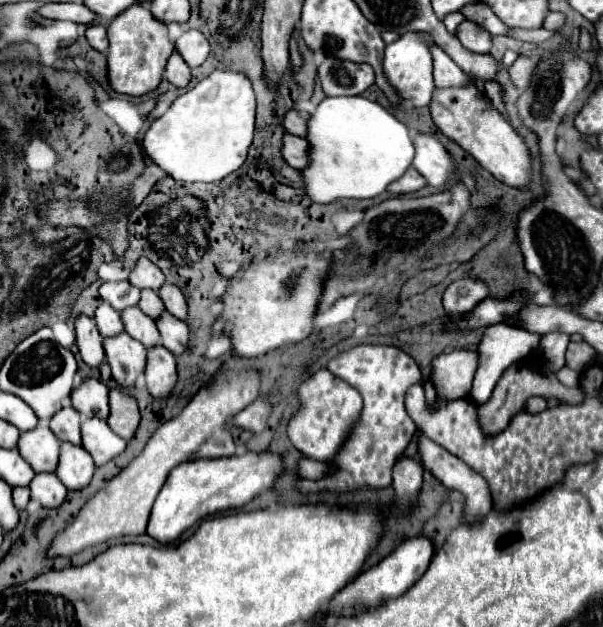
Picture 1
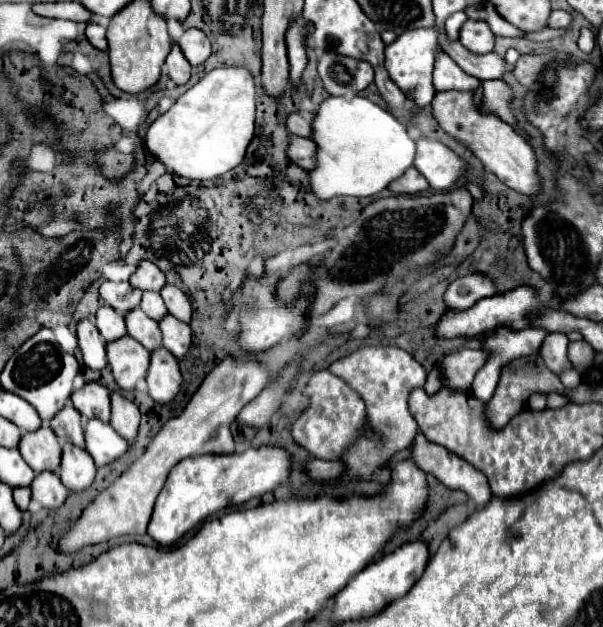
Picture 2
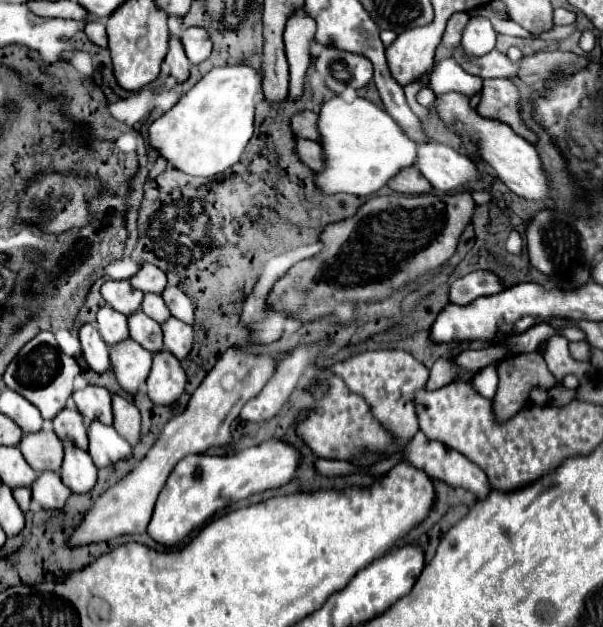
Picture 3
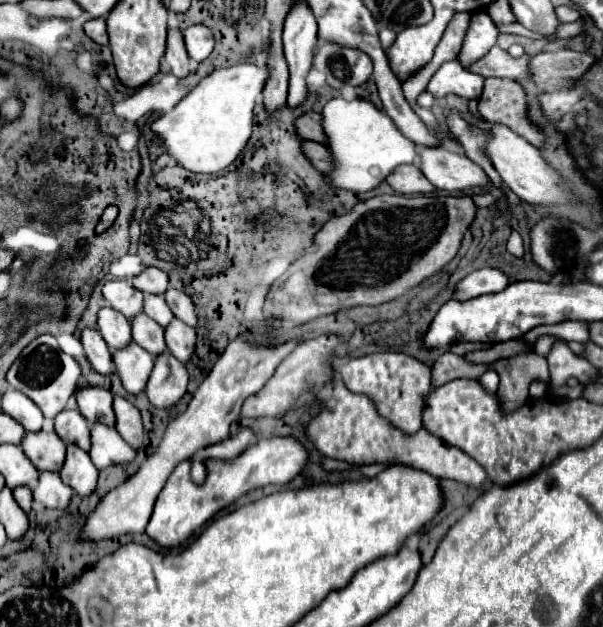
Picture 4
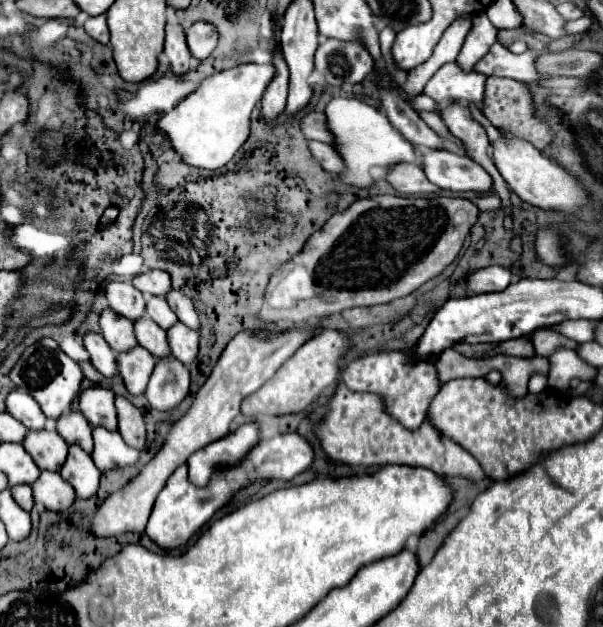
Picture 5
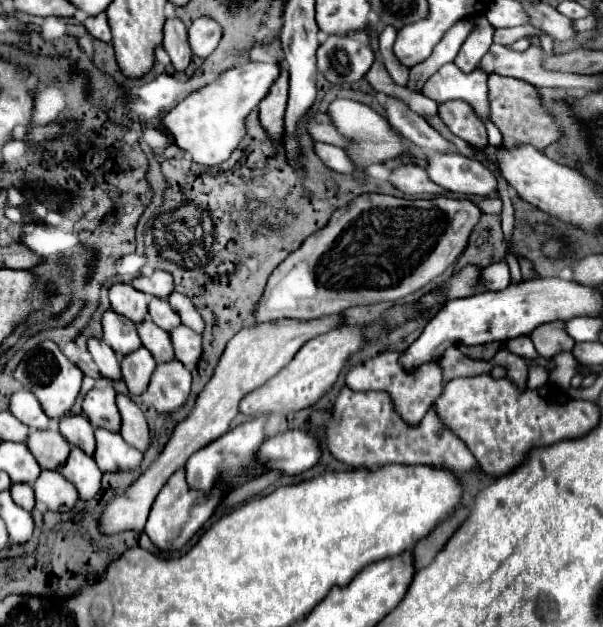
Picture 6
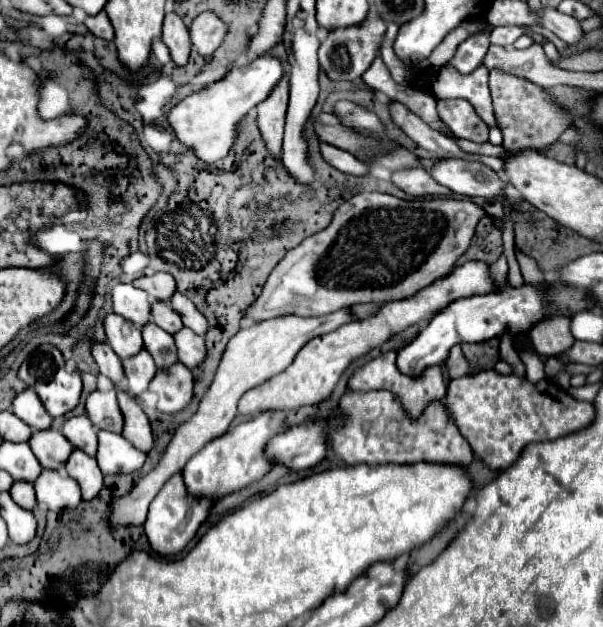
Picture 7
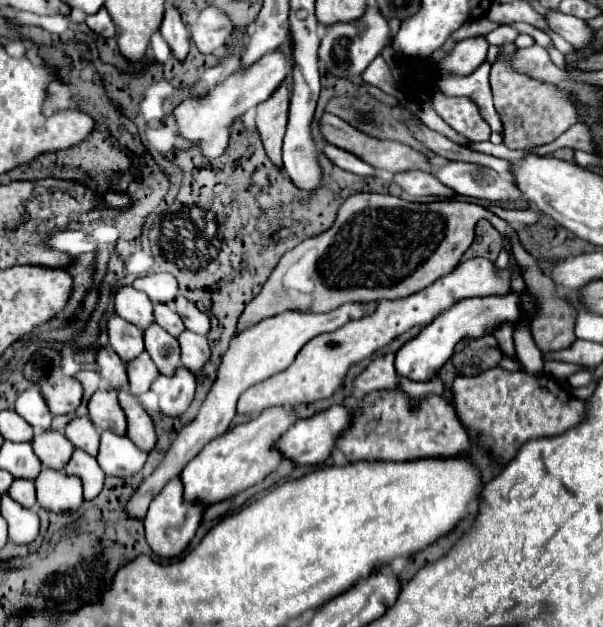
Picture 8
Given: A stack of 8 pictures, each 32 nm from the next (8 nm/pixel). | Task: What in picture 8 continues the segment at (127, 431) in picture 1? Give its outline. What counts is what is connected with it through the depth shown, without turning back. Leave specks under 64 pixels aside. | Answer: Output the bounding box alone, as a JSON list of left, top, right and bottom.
[118,390,156,452]

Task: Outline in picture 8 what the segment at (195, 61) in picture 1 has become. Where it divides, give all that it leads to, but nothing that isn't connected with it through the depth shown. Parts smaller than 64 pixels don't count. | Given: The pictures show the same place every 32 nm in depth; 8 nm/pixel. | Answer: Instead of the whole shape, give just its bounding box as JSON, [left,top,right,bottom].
[192,6,234,54]

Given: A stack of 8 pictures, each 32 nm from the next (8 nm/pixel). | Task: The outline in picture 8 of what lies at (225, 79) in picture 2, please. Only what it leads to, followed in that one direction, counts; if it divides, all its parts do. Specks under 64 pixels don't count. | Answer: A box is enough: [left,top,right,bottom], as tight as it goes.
[174,50,292,158]

